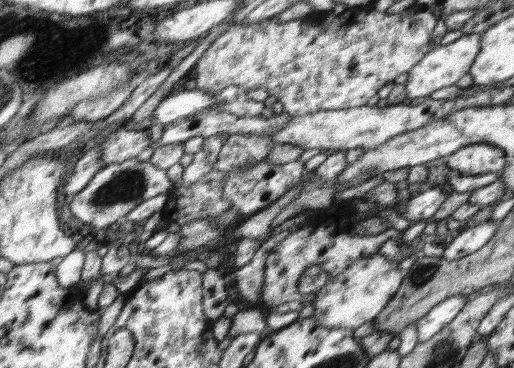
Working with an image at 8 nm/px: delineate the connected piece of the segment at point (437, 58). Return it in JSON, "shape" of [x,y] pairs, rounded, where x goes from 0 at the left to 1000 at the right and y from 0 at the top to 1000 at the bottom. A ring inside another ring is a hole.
{"shape":[[[914,90],[901,92],[870,122],[852,122],[794,198],[794,215],[788,223],[792,272],[840,258],[854,242],[872,239],[875,231],[889,226],[901,204],[909,204],[916,193],[924,160],[934,144],[936,120],[940,120],[938,90]]]}

